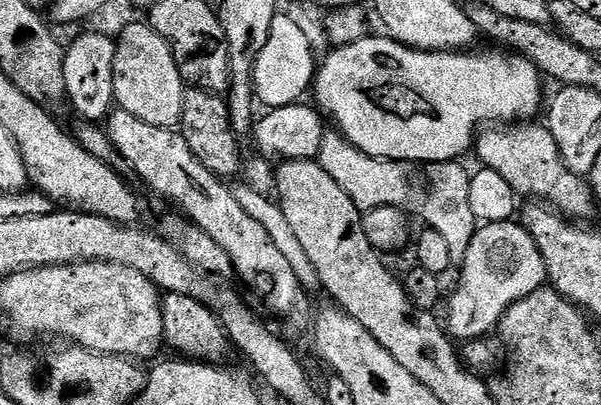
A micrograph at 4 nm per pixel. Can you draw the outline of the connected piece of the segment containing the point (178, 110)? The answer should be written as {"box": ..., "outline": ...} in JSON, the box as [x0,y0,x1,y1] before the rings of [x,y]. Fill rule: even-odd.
{"box":[114,21,186,128],"outline":[[[135,21],[116,39],[114,93],[116,103],[150,125],[175,128],[184,112],[186,84],[176,64],[176,54],[147,22]]]}

